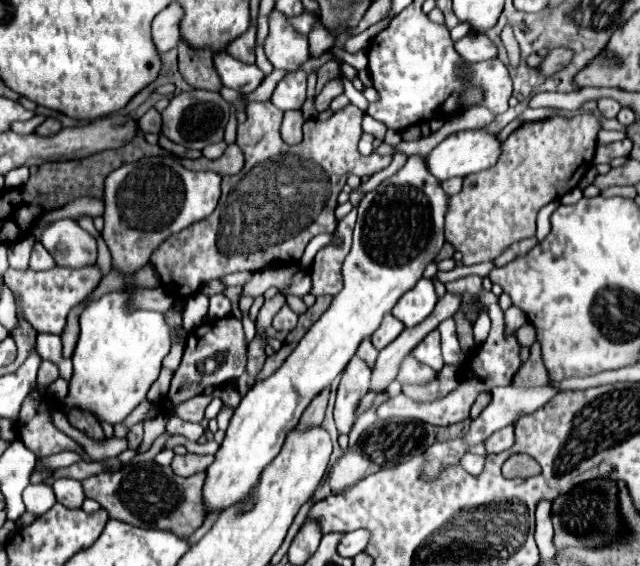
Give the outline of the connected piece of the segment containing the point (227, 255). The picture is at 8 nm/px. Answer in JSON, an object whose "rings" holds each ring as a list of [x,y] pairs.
{"rings":[[[266,101],[266,103],[250,103],[248,105],[248,109],[246,109],[246,115],[248,115],[248,119],[244,121],[244,123],[240,123],[238,125],[238,139],[236,139],[236,145],[242,149],[242,153],[244,153],[244,169],[240,171],[240,173],[236,173],[236,175],[224,175],[222,177],[222,197],[220,197],[220,203],[218,203],[218,207],[214,209],[214,213],[210,215],[210,217],[206,217],[206,219],[202,219],[202,221],[198,221],[198,223],[192,223],[190,227],[186,227],[184,231],[180,231],[180,233],[176,233],[176,235],[172,235],[172,237],[168,237],[154,253],[152,253],[152,257],[150,257],[150,263],[154,265],[154,269],[158,271],[158,275],[160,275],[160,283],[162,283],[162,287],[172,295],[172,297],[190,297],[192,293],[196,293],[198,289],[200,289],[200,285],[202,283],[206,283],[206,281],[210,281],[210,279],[220,279],[220,277],[224,277],[224,275],[228,275],[228,273],[236,273],[236,271],[256,271],[256,269],[262,269],[264,265],[278,265],[278,263],[286,263],[286,265],[296,265],[298,261],[300,261],[300,257],[302,257],[302,253],[304,253],[304,249],[306,249],[306,245],[310,243],[310,239],[312,237],[316,237],[318,233],[332,233],[334,229],[336,229],[336,217],[334,217],[334,209],[336,209],[336,197],[338,197],[338,193],[342,191],[342,187],[346,185],[346,179],[348,179],[348,175],[358,175],[358,177],[364,177],[364,175],[374,175],[374,173],[378,173],[378,171],[382,171],[382,169],[386,169],[388,165],[390,165],[390,161],[392,161],[392,157],[390,155],[386,155],[386,157],[382,157],[382,155],[378,155],[378,153],[372,153],[372,155],[368,155],[368,157],[364,157],[364,155],[360,155],[360,151],[358,151],[358,141],[360,141],[360,119],[362,119],[362,111],[358,109],[358,107],[354,107],[354,105],[348,105],[344,111],[336,111],[328,121],[318,121],[318,119],[314,119],[312,121],[312,125],[304,125],[304,141],[300,143],[300,145],[286,145],[284,141],[282,141],[282,137],[280,137],[280,125],[282,125],[282,113],[280,113],[280,109],[276,109],[270,101]]]}

